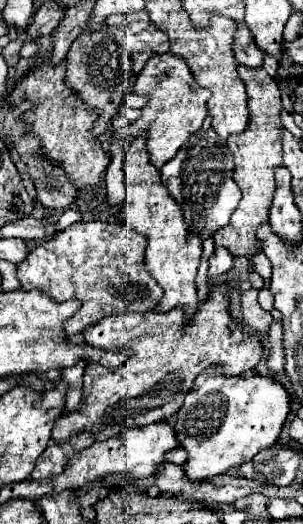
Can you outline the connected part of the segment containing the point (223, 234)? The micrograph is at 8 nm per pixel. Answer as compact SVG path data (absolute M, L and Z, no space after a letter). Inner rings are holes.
M236 62L236 66L238 66L238 74L240 74L242 82L246 84L248 112L250 112L250 122L248 122L246 130L242 134L232 134L228 138L228 148L236 162L232 178L242 190L242 200L240 200L238 208L234 210L230 224L216 232L214 242L216 242L216 246L228 248L234 256L252 258L256 252L260 252L260 242L256 240L256 228L268 220L268 210L272 206L272 194L276 188L274 168L278 164L282 164L282 134L280 134L280 130L284 126L280 120L280 112L282 112L280 88L274 82L274 78L270 78L266 74L266 70L262 70L262 68L252 70L238 62Z

